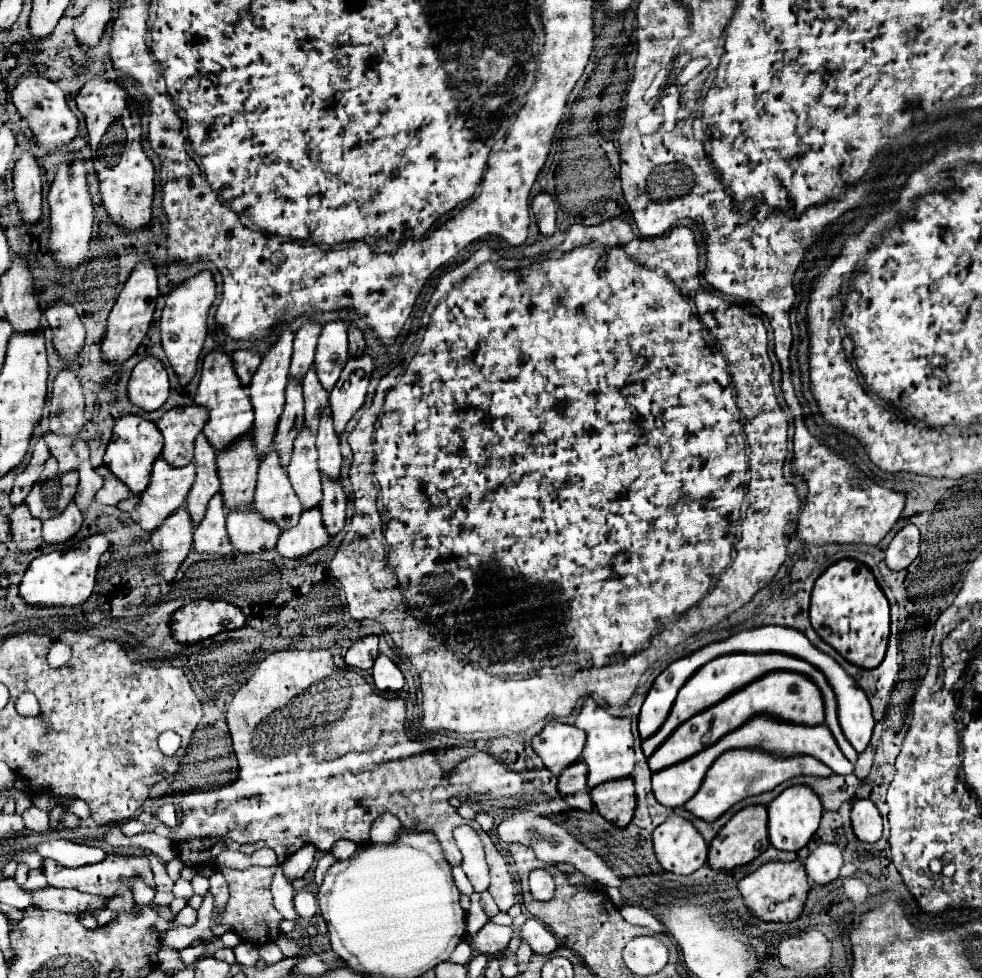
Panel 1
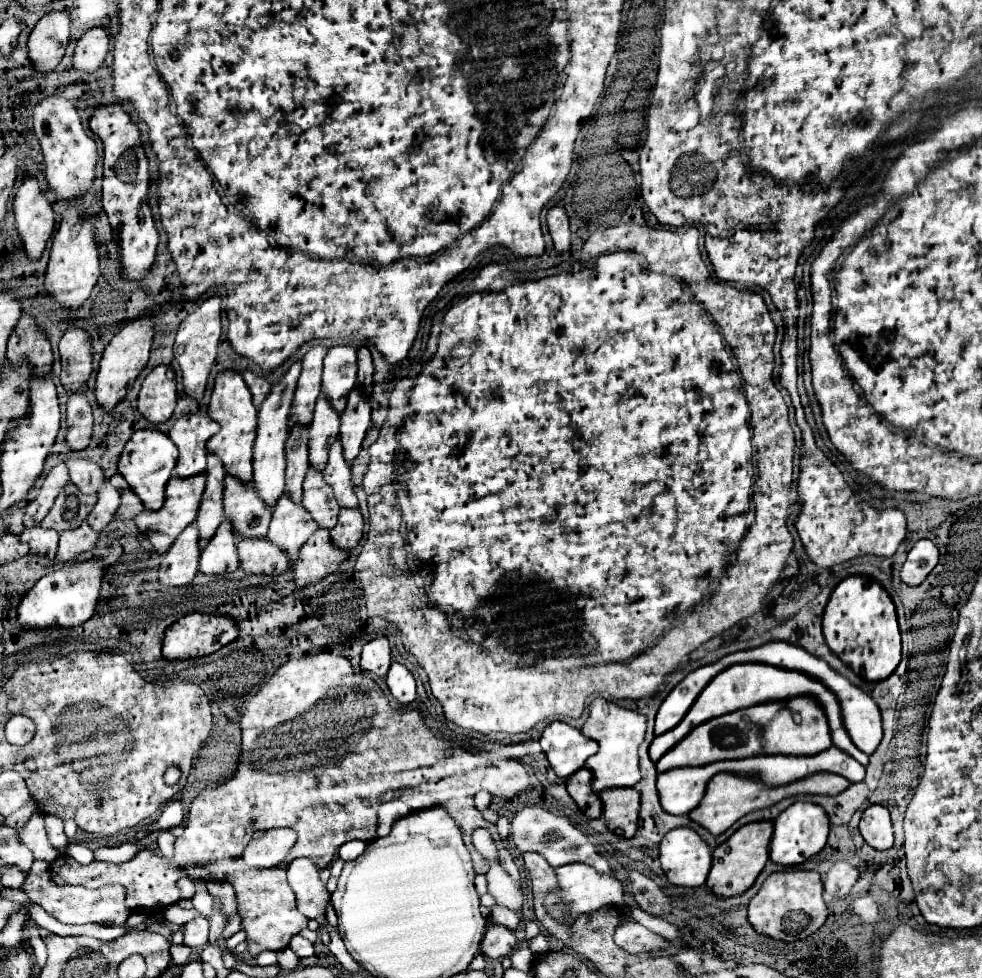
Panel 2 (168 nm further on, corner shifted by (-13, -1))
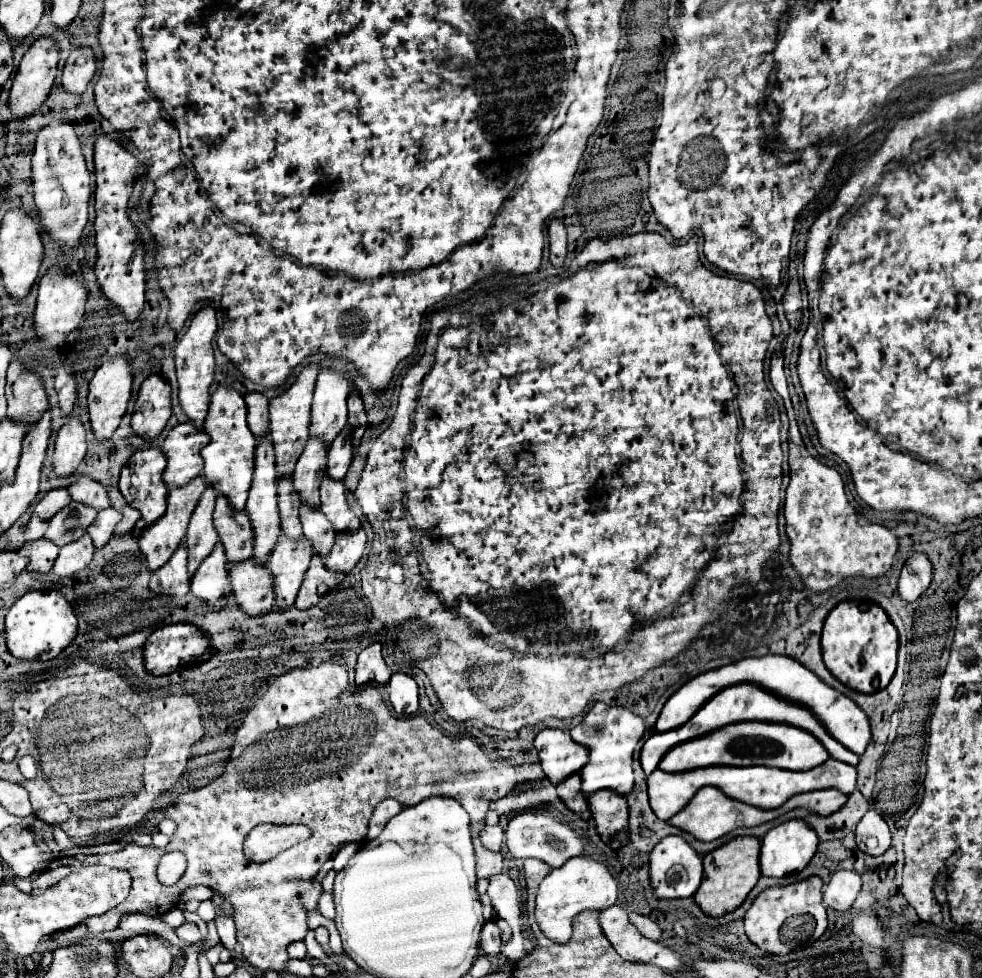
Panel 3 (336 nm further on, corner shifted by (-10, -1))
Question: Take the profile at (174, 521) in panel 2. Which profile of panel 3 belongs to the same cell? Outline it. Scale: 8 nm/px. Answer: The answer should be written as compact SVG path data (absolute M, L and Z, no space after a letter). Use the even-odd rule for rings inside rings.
M197 477L193 479L191 483L187 483L185 487L173 487L169 489L169 495L167 495L167 511L161 519L157 519L151 527L147 527L141 535L139 535L139 545L141 545L141 551L147 559L147 569L149 571L157 571L161 569L167 559L177 551L177 547L183 543L185 539L185 531L187 531L187 525L189 525L189 517L193 513L193 509L197 507L199 499L201 499L201 493L205 491L205 481L203 477Z

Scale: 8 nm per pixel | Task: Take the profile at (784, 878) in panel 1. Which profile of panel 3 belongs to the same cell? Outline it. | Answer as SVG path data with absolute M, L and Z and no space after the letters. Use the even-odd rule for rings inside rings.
M809 877L793 885L765 889L745 915L745 933L749 941L771 955L787 955L795 949L805 947L809 941L817 941L827 929L821 885L823 881L819 877Z

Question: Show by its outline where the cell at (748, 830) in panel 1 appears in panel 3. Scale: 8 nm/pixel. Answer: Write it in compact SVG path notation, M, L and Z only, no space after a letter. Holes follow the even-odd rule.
M737 837L729 843L721 845L713 853L707 853L703 857L703 881L697 893L693 895L695 903L701 907L701 911L709 917L723 917L731 911L735 911L749 891L755 887L759 873L759 839L757 837Z

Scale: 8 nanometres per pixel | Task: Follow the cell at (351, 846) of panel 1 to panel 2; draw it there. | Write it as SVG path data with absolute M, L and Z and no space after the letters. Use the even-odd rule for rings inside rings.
M346 841L346 843L340 847L338 855L340 855L344 861L352 861L352 859L356 859L358 855L362 855L364 849L366 849L366 843L364 843L364 841Z

